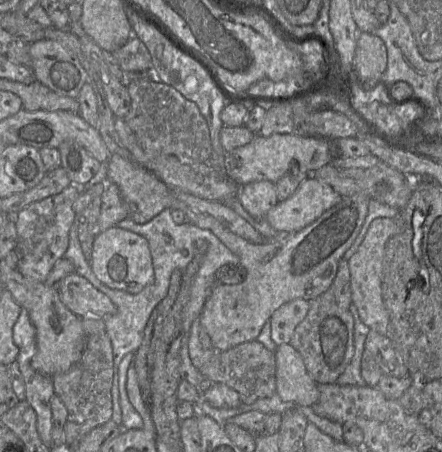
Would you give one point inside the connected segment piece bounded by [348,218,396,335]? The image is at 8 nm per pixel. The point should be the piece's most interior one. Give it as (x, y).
(366, 265)

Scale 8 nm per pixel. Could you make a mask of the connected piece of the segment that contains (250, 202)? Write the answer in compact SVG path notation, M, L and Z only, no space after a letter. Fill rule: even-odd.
M266 180L242 186L238 198L243 208L257 218L265 218L279 203L276 184Z

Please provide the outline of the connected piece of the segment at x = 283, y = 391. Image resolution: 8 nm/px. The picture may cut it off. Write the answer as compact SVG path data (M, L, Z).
M290 344L277 347L276 393L284 402L312 407L319 399L318 384L308 374L299 352Z

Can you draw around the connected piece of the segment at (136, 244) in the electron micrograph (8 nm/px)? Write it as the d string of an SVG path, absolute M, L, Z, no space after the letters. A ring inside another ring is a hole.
M111 227L96 235L90 257L95 276L106 286L131 294L154 283L154 268L148 241L122 228Z

